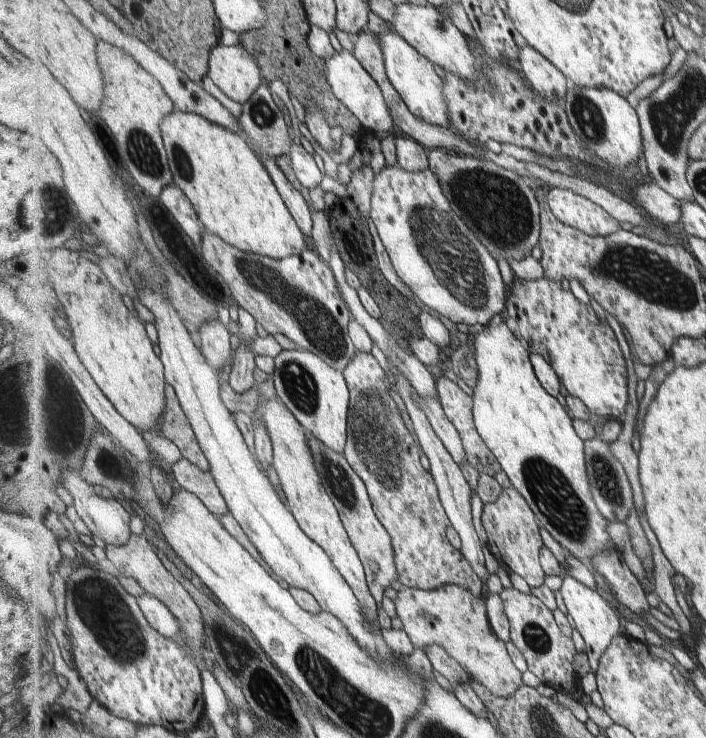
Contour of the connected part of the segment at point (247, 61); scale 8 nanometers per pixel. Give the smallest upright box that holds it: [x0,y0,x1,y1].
[208,43,265,106]

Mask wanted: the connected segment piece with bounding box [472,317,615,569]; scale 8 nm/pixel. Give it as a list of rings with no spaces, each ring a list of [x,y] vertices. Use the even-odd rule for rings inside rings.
[[[503,317],[493,320],[475,336],[475,360],[479,366],[479,384],[472,395],[475,400],[475,424],[487,446],[497,456],[502,470],[507,474],[512,486],[527,499],[529,506],[545,528],[563,550],[585,565],[593,567],[593,560],[599,552],[615,546],[607,532],[607,516],[599,510],[593,500],[587,460],[585,460],[585,440],[581,440],[573,428],[573,418],[561,406],[561,402],[551,396],[535,372],[530,349],[509,330]]]

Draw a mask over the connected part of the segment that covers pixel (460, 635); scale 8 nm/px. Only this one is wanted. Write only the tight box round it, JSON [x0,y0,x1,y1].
[392,584,523,696]

